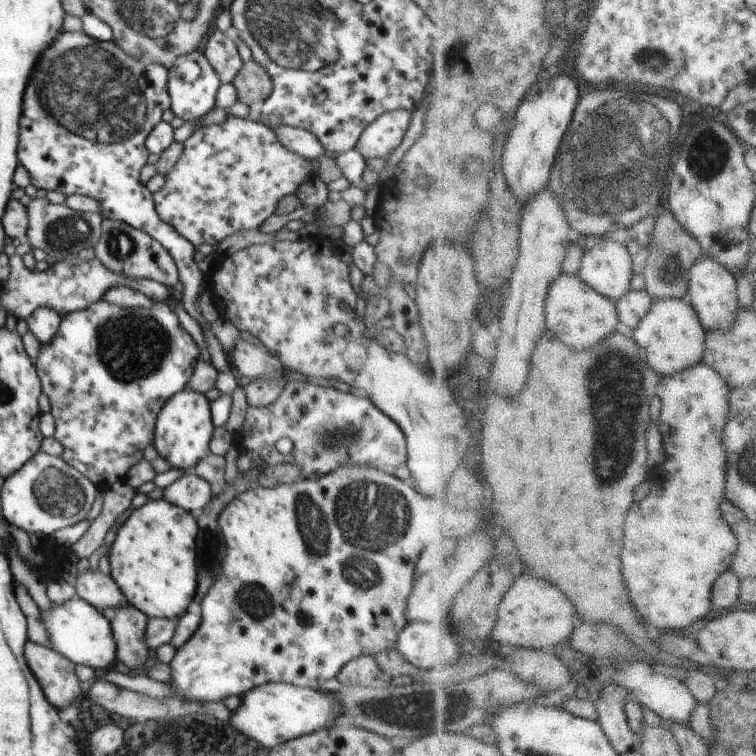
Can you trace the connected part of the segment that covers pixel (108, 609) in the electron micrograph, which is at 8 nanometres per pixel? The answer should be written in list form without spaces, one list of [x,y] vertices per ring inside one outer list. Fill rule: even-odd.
[[[89,570],[86,574],[77,576],[75,589],[77,597],[84,599],[95,609],[111,621],[116,609],[121,609],[128,604],[120,587],[111,575],[106,576],[102,571]]]

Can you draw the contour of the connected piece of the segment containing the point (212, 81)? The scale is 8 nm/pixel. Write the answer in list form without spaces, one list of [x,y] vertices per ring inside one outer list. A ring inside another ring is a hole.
[[[196,50],[178,57],[168,71],[167,85],[172,112],[186,122],[202,119],[216,107],[215,98],[221,83],[218,73],[212,68],[204,53]]]

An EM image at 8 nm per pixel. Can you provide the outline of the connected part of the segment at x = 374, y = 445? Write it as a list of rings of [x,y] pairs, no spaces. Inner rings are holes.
[[[302,380],[287,382],[282,394],[267,407],[249,406],[242,428],[233,435],[233,445],[239,453],[251,455],[255,450],[268,466],[292,463],[299,468],[300,476],[308,479],[319,479],[343,465],[363,465],[388,471],[406,462],[404,434],[368,397],[363,398],[346,392],[346,387],[312,385]],[[264,412],[268,412],[266,430],[264,426],[267,420],[264,420]],[[280,438],[290,438],[294,452],[287,455],[280,453],[276,449],[276,442]]]

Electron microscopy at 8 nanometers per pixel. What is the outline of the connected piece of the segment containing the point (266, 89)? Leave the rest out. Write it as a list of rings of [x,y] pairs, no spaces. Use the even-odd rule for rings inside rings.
[[[253,58],[243,63],[231,83],[237,90],[238,101],[248,106],[252,106],[254,102],[264,102],[273,91],[270,75]]]

